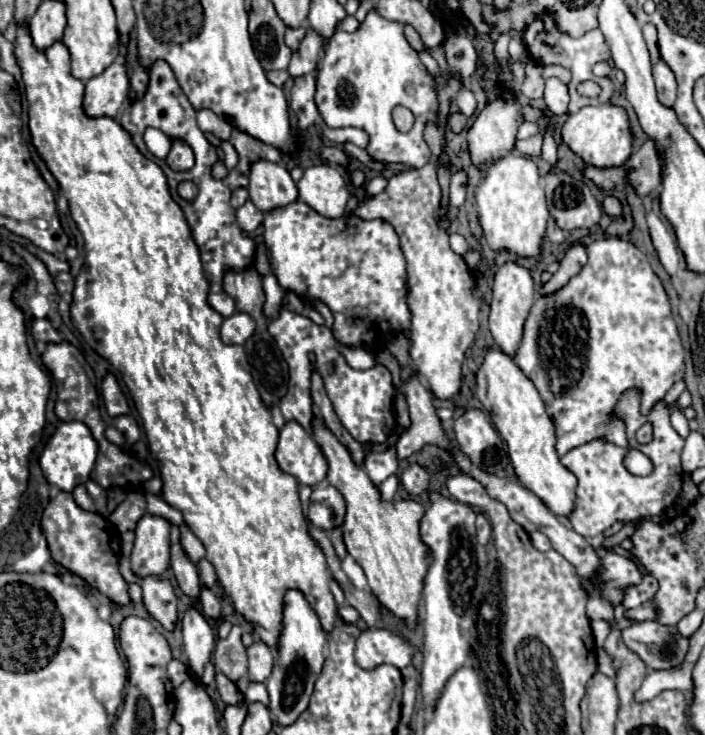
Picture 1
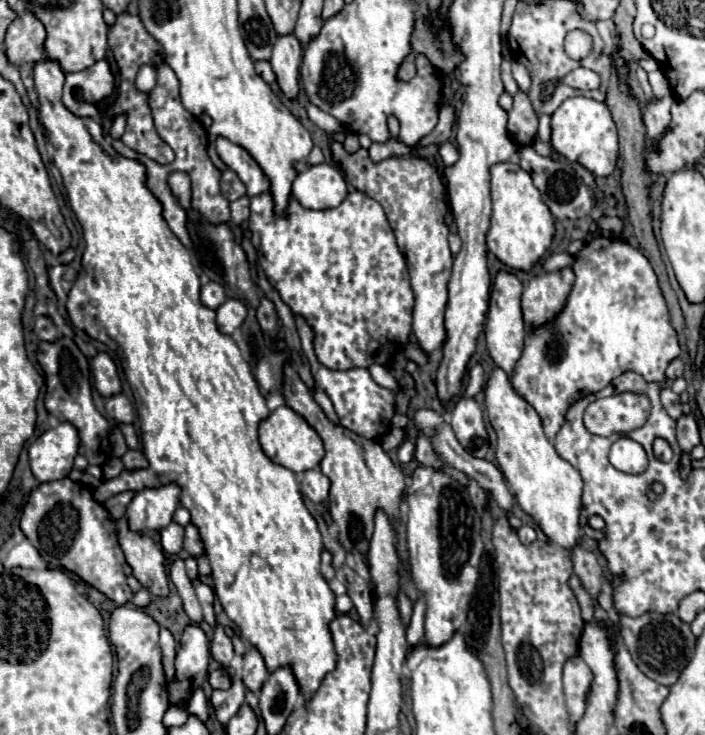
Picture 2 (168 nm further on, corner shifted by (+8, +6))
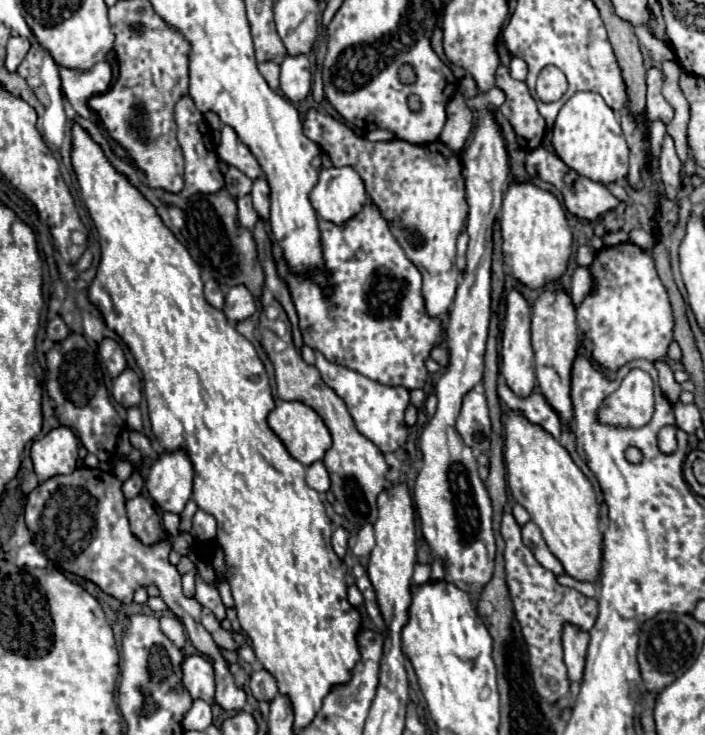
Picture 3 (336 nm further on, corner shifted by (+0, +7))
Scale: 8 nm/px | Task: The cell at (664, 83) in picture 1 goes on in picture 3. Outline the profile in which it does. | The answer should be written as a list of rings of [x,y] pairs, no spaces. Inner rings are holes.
[[[666,134],[664,142],[662,142],[662,148],[660,148],[660,176],[662,176],[662,182],[666,186],[666,194],[670,198],[676,198],[676,194],[678,194],[680,168],[682,168],[682,162],[676,154],[674,140],[672,140],[670,134]]]

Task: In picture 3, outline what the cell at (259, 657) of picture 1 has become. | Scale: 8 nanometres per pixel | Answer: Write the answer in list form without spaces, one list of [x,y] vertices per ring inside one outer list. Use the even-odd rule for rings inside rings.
[[[264,668],[252,672],[250,690],[252,690],[256,700],[266,700],[266,702],[270,702],[278,694],[278,686],[276,686],[274,676],[268,670],[264,670]]]

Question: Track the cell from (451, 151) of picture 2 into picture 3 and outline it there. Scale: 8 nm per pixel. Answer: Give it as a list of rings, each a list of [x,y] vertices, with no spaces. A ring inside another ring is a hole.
[[[454,94],[446,106],[446,114],[448,114],[446,126],[438,140],[444,142],[452,152],[460,154],[472,130],[472,110],[466,108],[462,96]]]

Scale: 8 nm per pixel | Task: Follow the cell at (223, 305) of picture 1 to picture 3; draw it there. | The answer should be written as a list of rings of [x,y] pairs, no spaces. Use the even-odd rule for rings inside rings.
[[[208,280],[204,284],[204,296],[214,308],[222,308],[224,306],[224,292],[222,292],[222,288],[220,288],[220,284],[216,280]]]

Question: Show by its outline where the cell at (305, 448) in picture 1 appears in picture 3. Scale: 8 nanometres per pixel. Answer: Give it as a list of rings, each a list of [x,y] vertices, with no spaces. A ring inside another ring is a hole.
[[[280,402],[280,404],[276,404],[276,408],[268,414],[268,426],[282,440],[282,444],[286,446],[290,456],[296,458],[304,466],[310,466],[312,462],[322,460],[326,450],[332,446],[330,432],[326,428],[326,424],[322,422],[322,418],[310,406],[304,406],[302,402]]]

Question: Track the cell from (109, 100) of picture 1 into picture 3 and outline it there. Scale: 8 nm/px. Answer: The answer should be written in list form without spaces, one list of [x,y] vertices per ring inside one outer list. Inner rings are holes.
[[[98,62],[90,70],[70,70],[60,68],[62,94],[82,118],[90,118],[92,110],[88,108],[88,98],[104,94],[112,82],[112,68],[108,62]]]

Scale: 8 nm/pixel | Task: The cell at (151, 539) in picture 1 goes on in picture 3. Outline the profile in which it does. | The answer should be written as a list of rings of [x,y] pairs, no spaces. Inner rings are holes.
[[[178,450],[160,454],[146,478],[146,494],[162,512],[180,514],[192,496],[194,470],[188,456]]]

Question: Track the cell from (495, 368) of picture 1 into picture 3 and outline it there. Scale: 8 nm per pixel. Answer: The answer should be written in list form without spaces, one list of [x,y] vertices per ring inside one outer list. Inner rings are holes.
[[[508,410],[508,420],[504,428],[506,428],[504,464],[506,464],[506,480],[512,490],[512,496],[516,498],[518,504],[526,508],[532,522],[540,526],[548,548],[562,562],[568,576],[582,582],[596,582],[598,568],[602,562],[602,534],[598,530],[598,502],[590,480],[574,464],[568,450],[546,430],[540,430],[540,426],[532,426],[532,422],[528,422],[528,418],[520,414],[520,410]]]

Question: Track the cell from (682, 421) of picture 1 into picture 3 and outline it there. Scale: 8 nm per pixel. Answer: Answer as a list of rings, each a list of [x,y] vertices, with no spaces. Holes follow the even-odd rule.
[[[662,360],[662,362],[656,362],[656,370],[660,374],[660,388],[664,392],[664,396],[668,398],[670,404],[676,404],[680,400],[680,394],[682,394],[682,386],[674,380],[674,374],[670,370],[670,366]]]

